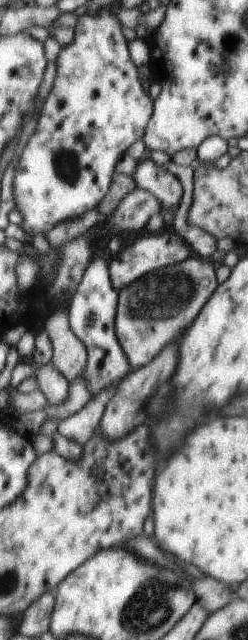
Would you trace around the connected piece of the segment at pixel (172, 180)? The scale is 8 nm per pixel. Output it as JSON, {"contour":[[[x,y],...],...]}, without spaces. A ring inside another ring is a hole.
{"contour":[[[141,157],[137,160],[136,170],[131,175],[138,189],[151,192],[162,203],[163,212],[179,205],[182,198],[181,179],[158,165],[150,158]]]}

